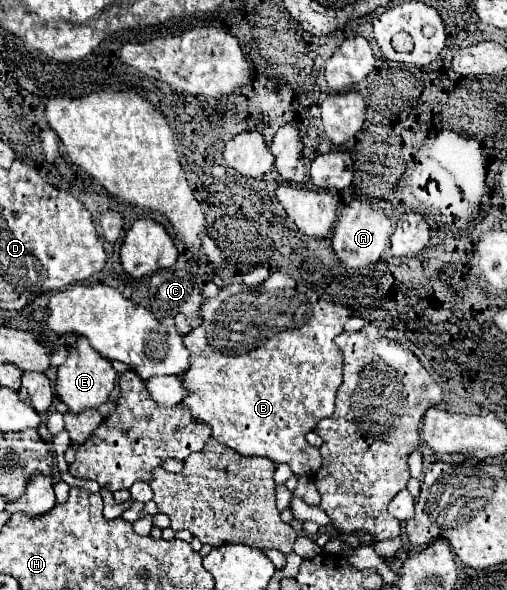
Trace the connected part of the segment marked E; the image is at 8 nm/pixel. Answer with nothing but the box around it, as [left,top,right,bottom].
[57,337,115,413]

